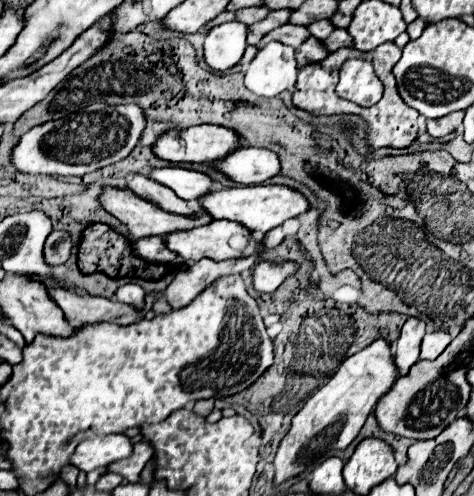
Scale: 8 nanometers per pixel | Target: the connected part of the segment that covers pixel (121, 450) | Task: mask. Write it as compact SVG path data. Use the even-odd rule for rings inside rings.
M124 434L88 438L78 444L78 448L72 456L72 464L84 472L90 472L94 468L106 468L108 464L112 464L116 460L130 458L132 450L134 450L134 444Z

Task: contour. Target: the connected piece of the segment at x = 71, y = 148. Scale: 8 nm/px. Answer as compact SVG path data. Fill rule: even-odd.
M94 102L66 118L34 126L12 148L10 162L20 174L84 176L126 158L136 146L144 126L144 114L136 104L108 106L106 102Z

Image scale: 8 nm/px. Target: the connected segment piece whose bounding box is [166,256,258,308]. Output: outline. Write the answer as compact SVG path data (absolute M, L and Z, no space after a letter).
M258 256L250 258L236 258L236 260L222 260L216 262L212 258L202 258L194 262L194 266L186 272L180 272L172 284L166 288L166 300L170 302L172 308L180 308L190 304L200 292L210 286L218 276L228 276L228 274L240 274L248 270Z

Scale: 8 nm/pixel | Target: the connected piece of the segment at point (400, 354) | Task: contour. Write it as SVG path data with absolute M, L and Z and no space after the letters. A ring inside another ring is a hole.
M408 316L402 334L396 342L398 352L396 352L396 364L400 368L400 376L404 376L404 372L408 372L408 368L418 360L420 354L420 342L422 336L426 332L426 322L418 320L416 316Z

